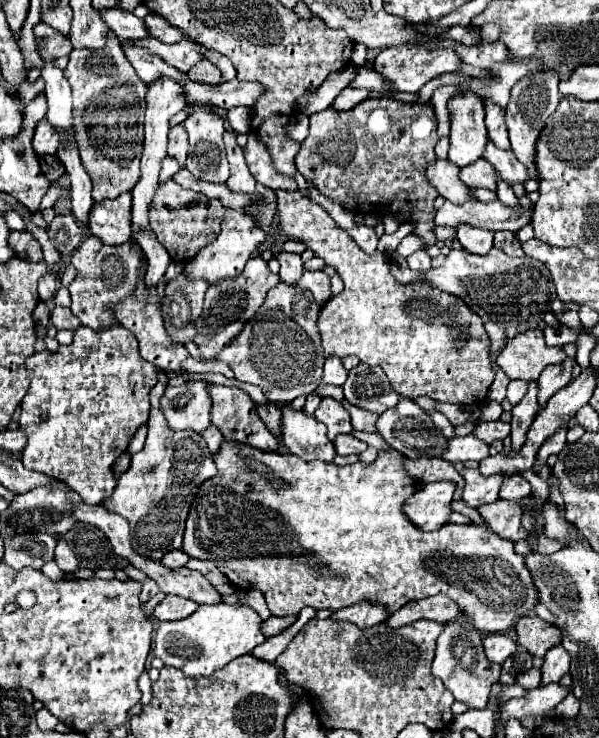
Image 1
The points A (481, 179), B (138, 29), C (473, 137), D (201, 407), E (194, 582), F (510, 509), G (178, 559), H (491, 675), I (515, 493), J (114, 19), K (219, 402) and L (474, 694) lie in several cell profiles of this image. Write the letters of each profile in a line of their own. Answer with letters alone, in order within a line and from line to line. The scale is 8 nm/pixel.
A
B J
C
D
E
F
G
H L
I
K

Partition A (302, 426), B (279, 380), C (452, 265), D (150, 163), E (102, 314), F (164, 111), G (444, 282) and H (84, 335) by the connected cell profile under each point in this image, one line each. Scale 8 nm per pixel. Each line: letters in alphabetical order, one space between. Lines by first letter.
A
B
C G
D F
E
H

